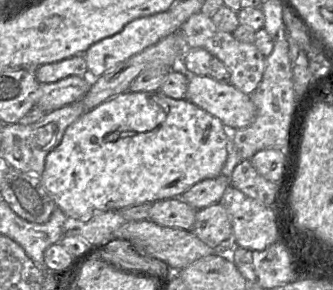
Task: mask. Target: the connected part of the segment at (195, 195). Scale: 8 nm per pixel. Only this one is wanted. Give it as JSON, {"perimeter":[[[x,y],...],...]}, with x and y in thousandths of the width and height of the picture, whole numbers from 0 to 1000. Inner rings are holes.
{"perimeter":[[[673,603],[649,614],[616,617],[541,676],[541,686],[586,724],[604,724],[664,693],[676,655],[691,638],[691,621]]]}

